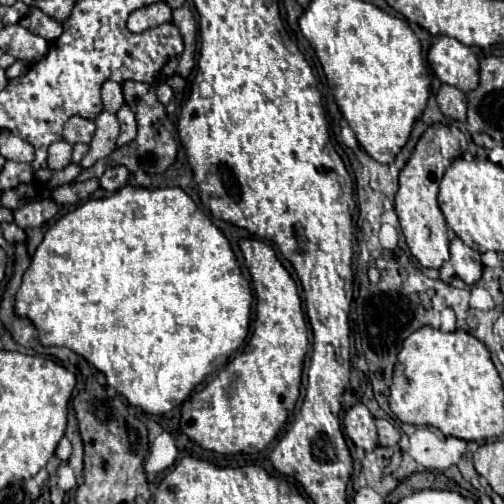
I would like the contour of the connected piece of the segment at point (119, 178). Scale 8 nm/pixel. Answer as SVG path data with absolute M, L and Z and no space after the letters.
M115 165L115 167L109 167L99 181L101 181L101 187L105 191L117 191L117 189L121 189L125 185L127 177L129 177L129 171L125 167L121 167L121 165Z

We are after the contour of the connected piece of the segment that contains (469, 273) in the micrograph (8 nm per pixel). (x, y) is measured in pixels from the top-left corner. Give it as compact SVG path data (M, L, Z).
M459 237L451 241L451 265L467 285L475 285L483 275L483 263L481 255L467 247Z

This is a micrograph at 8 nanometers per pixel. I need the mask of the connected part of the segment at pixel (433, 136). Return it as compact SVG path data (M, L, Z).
M443 123L431 125L419 139L409 163L399 173L399 191L395 195L395 211L407 241L411 255L429 269L441 269L449 261L449 229L445 217L437 205L439 181L443 179L447 167L461 155L461 143L457 133Z

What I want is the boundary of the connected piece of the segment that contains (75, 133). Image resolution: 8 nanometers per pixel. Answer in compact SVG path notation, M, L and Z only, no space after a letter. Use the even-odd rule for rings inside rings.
M67 121L63 125L63 139L71 145L75 143L91 143L95 133L95 123L93 121Z

